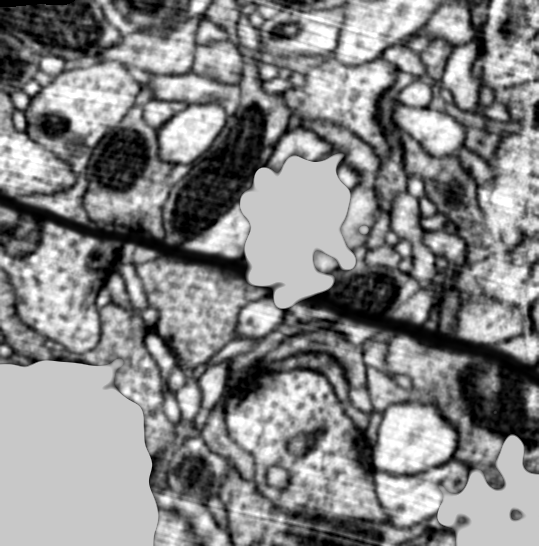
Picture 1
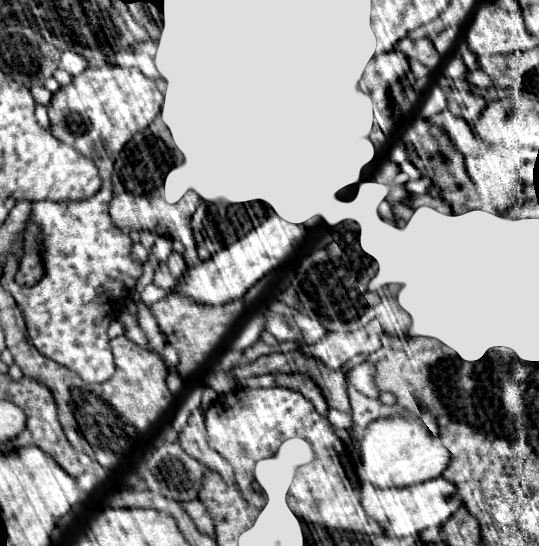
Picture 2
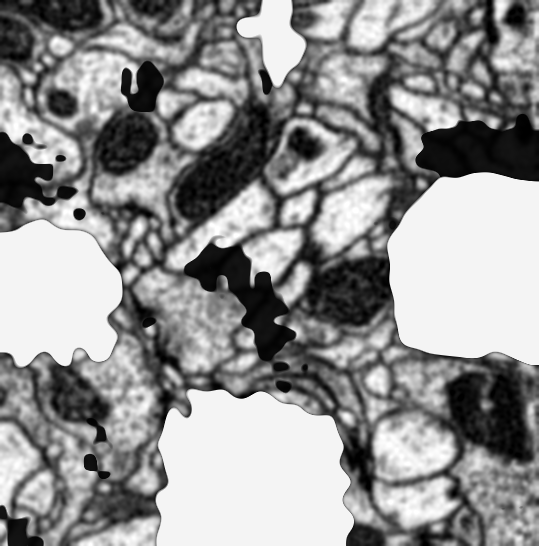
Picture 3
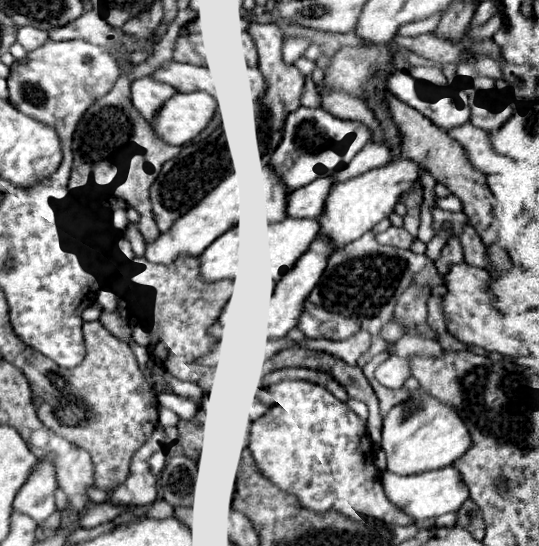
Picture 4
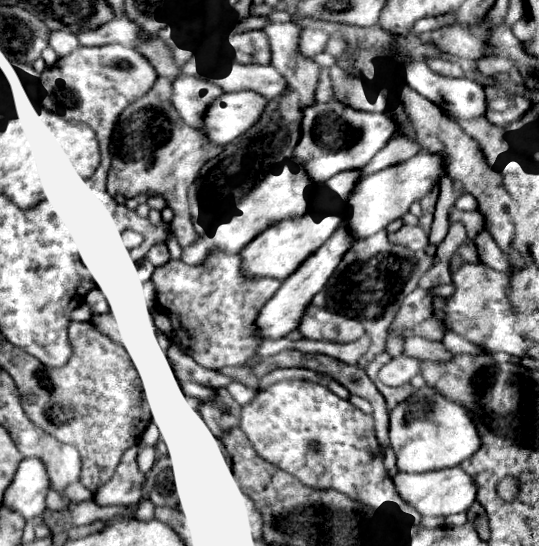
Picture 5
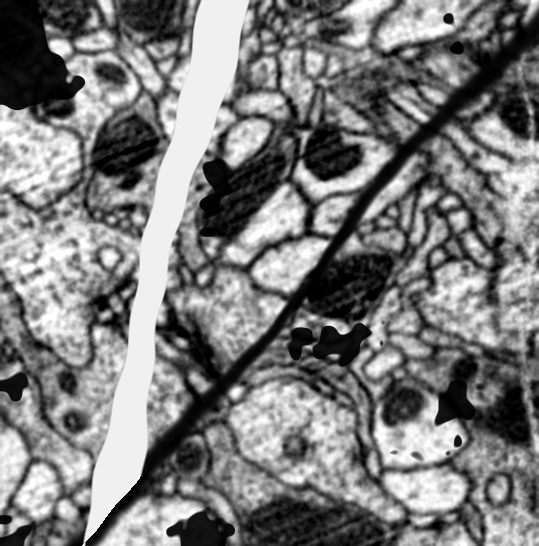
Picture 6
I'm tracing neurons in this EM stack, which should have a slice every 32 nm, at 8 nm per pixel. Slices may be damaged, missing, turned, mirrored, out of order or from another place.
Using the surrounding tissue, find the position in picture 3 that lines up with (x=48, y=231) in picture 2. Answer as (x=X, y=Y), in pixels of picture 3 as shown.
(x=32, y=212)

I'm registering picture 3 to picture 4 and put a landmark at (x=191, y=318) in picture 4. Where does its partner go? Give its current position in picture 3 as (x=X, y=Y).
(x=218, y=325)

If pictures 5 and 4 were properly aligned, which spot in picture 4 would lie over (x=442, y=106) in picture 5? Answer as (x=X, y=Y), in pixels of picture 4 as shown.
(x=423, y=111)

